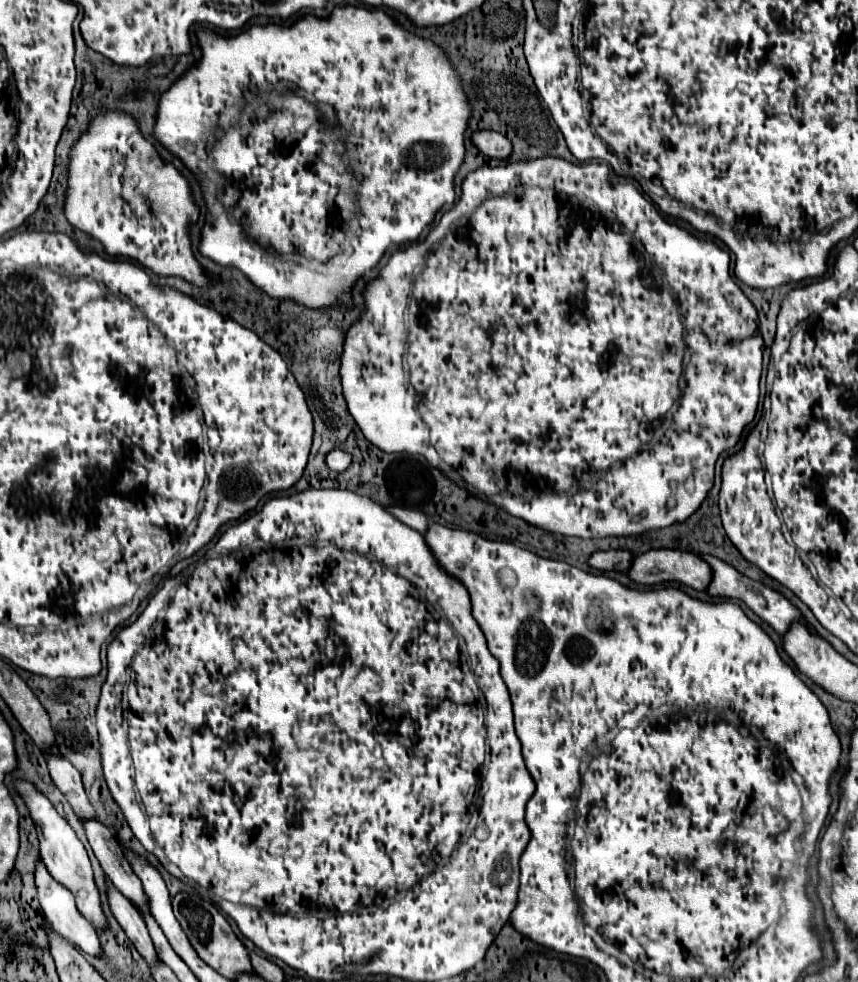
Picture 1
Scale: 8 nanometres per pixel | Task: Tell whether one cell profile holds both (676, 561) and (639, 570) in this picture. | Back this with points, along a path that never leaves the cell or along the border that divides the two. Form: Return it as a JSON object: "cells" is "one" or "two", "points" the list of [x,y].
{"cells":"one","points":[[656,556]]}

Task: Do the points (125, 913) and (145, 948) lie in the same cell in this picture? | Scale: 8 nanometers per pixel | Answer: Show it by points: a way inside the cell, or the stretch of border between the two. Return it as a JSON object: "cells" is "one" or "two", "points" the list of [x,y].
{"cells":"one","points":[[134,932]]}

